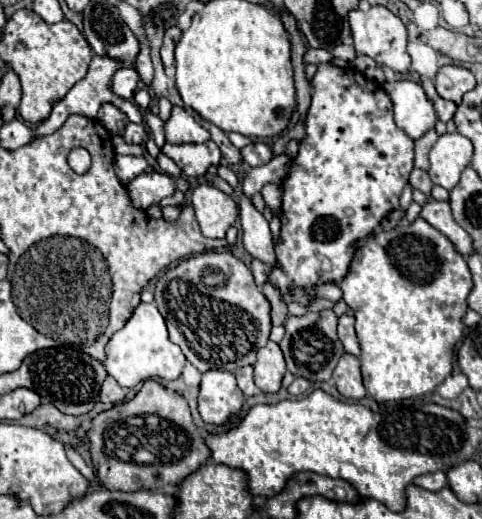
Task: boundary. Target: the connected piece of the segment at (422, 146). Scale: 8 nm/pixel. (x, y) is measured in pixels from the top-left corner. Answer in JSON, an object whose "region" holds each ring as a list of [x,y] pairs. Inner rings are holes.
{"region":[[[432,129],[424,133],[424,137],[418,137],[414,141],[414,167],[428,169],[428,153],[430,153],[430,147],[436,143],[436,139],[438,139],[438,133]]]}

